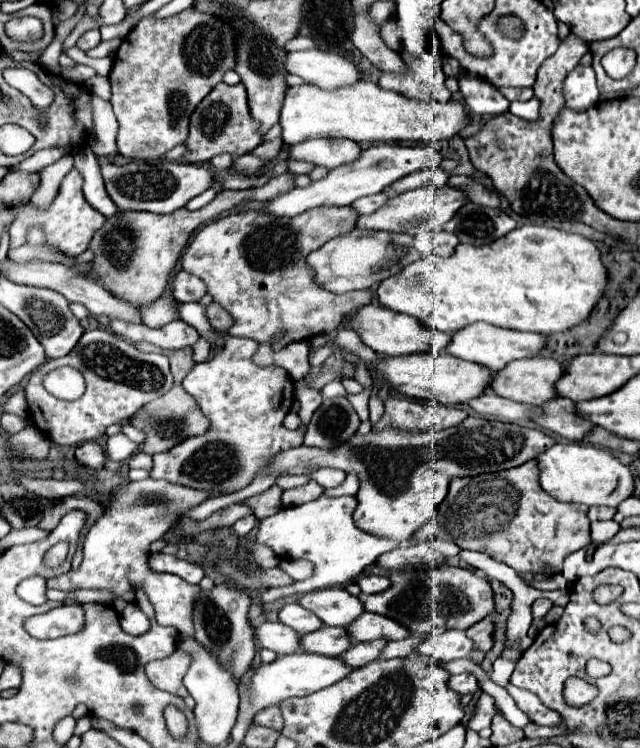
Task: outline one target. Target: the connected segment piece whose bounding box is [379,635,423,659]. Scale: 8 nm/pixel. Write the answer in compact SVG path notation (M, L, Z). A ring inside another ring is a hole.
M413 635L413 637L407 637L403 641L387 641L387 645L381 649L379 653L379 659L395 659L395 657L407 657L409 653L413 653L415 645L423 641L421 635Z

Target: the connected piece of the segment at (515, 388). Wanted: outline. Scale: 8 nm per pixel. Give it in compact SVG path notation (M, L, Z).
M529 357L507 363L499 373L491 373L489 389L505 399L543 405L555 397L555 381L563 373L557 361L545 357Z

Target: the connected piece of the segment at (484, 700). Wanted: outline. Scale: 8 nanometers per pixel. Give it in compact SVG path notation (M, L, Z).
M483 692L476 704L477 713L469 721L467 729L479 732L485 727L490 727L493 715L496 713L494 704L495 699L489 694Z

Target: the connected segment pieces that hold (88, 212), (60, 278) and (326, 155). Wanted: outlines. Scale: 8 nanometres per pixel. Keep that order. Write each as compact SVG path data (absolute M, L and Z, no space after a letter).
M71 169L71 171L65 175L57 197L53 199L53 203L51 203L51 207L49 207L47 211L39 211L37 207L33 207L33 203L21 205L21 213L19 213L19 217L15 219L15 223L13 223L11 229L9 229L9 235L11 235L11 245L9 245L9 249L17 249L17 247L25 245L29 229L37 225L37 227L41 227L41 229L45 231L47 241L49 241L51 245L59 247L65 255L69 255L69 257L81 255L81 253L87 249L91 237L95 235L95 229L99 229L99 227L103 225L103 221L105 221L105 217L103 217L99 211L95 211L95 209L83 199L81 185L83 185L83 175L81 175L77 169Z
M5 259L1 263L1 275L5 275L7 279L15 281L15 283L21 283L21 285L33 285L33 287L45 287L45 289L53 289L57 293L61 293L65 299L69 299L71 303L81 303L89 309L89 313L93 317L97 315L107 315L111 319L123 319L123 321L129 321L129 323L141 323L141 317L139 317L139 311L131 305L127 305L125 301L119 301L115 295L107 293L101 285L97 285L95 279L87 277L87 275L81 275L77 273L75 269L69 269L65 265L55 265L55 263L41 263L41 261L31 261L31 263L15 263L11 259Z
M307 139L289 147L289 159L309 161L333 169L347 161L359 157L361 147L355 141L347 139Z

